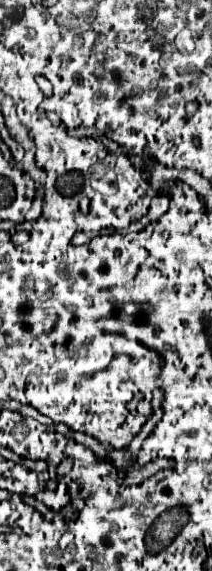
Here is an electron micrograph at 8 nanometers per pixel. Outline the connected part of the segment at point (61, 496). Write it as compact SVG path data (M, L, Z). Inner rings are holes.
M42 487L38 493L34 493L34 495L46 495L46 503L48 503L48 507L52 507L52 509L60 509L60 507L64 507L64 505L70 505L70 493L68 493L68 487L58 487L58 489L54 489L54 491L48 491L46 487Z

